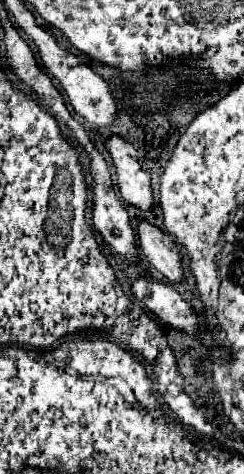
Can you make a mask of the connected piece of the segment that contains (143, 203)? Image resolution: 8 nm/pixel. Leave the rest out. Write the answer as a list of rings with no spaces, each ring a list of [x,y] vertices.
[[[112,137],[106,147],[116,167],[118,187],[124,201],[134,205],[142,213],[150,213],[156,203],[156,197],[152,193],[152,177],[144,169],[144,157],[136,149],[136,145],[132,145],[132,139],[126,141],[122,137]]]

